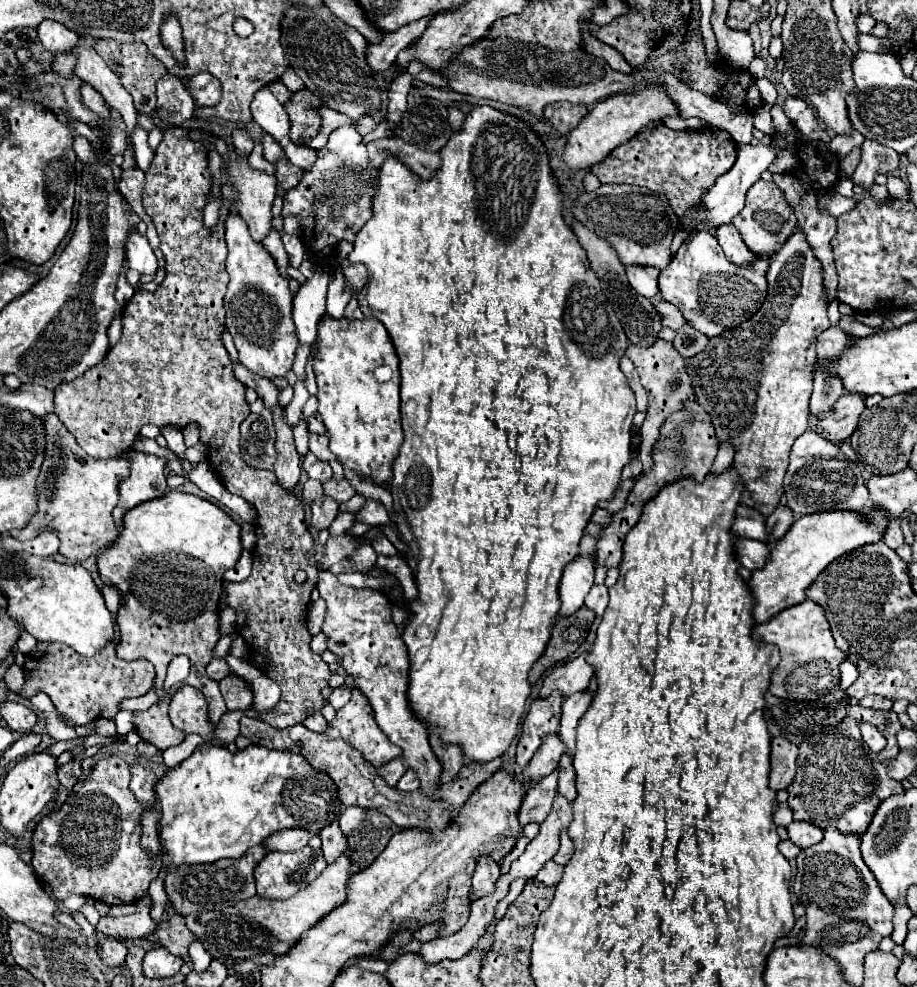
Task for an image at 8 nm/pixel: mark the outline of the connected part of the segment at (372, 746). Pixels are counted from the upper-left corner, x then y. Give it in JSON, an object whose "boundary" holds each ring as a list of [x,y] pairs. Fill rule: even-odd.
{"boundary":[[[352,690],[352,700],[338,710],[338,716],[334,722],[328,722],[328,728],[324,732],[326,738],[330,740],[344,740],[346,744],[350,744],[352,748],[356,748],[368,762],[372,762],[376,768],[380,768],[382,764],[402,756],[402,748],[394,746],[388,736],[378,728],[376,720],[374,720],[374,710],[370,708],[370,702],[366,700],[366,696],[362,696],[362,692]]]}

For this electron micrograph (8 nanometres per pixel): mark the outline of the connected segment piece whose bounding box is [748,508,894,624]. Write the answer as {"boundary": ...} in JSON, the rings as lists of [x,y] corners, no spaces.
{"boundary":[[[870,508],[868,518],[856,512],[838,510],[800,516],[786,532],[786,536],[776,542],[766,566],[752,572],[748,586],[756,598],[754,620],[760,624],[768,622],[778,612],[804,602],[806,590],[814,584],[814,580],[820,576],[820,572],[824,572],[830,562],[846,552],[852,552],[854,548],[866,546],[870,542],[880,542],[892,520],[894,518],[886,518],[880,508]]]}

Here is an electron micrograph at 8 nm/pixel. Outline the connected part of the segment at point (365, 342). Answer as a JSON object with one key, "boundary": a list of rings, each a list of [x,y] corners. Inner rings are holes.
{"boundary":[[[324,316],[318,324],[318,354],[314,358],[314,372],[316,372],[316,382],[318,382],[318,414],[322,416],[322,422],[326,426],[326,432],[330,436],[330,452],[336,454],[338,462],[344,468],[354,470],[360,478],[364,480],[372,480],[376,486],[384,486],[384,488],[392,488],[392,460],[396,460],[402,440],[404,440],[404,432],[402,432],[402,424],[400,424],[400,376],[398,376],[398,354],[394,354],[394,344],[384,328],[382,322],[372,320],[372,318],[364,318],[364,320],[334,320],[330,316]]]}

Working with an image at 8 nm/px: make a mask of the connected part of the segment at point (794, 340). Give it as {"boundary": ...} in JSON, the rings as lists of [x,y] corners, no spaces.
{"boundary":[[[794,232],[790,240],[774,254],[766,274],[768,294],[762,308],[738,328],[726,330],[722,336],[710,338],[708,346],[688,360],[688,374],[694,384],[696,400],[712,416],[720,442],[732,442],[736,448],[732,466],[744,480],[744,498],[748,506],[770,516],[780,504],[782,480],[786,464],[790,464],[790,448],[794,440],[808,430],[808,400],[812,394],[812,376],[816,364],[816,338],[830,326],[828,296],[824,290],[822,264],[816,260],[804,232]]]}

